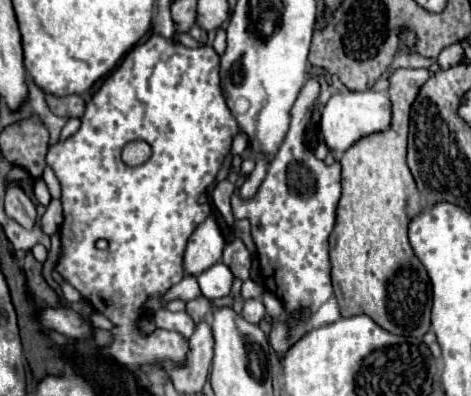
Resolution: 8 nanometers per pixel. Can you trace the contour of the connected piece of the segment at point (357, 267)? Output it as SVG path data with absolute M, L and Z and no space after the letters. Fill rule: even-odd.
M396 70L390 76L390 100L394 106L392 128L388 132L372 134L358 140L350 146L340 158L342 164L342 198L336 210L336 226L330 234L330 264L332 264L332 286L340 306L340 314L370 316L380 328L398 336L414 336L422 338L430 328L430 308L432 308L432 284L430 278L416 258L410 242L408 242L408 226L418 212L422 212L420 194L416 190L416 182L406 164L406 138L408 138L408 118L412 102L416 100L422 84L430 80L432 72L422 70ZM416 196L416 204L410 204L410 198Z

